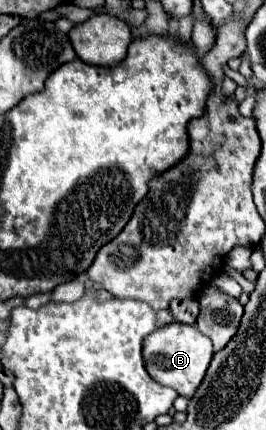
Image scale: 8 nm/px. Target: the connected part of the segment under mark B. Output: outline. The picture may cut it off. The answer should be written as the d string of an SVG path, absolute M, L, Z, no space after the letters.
M180 322L166 324L160 330L148 334L144 338L144 346L142 346L142 356L146 362L148 374L158 384L170 386L180 396L186 396L186 398L192 398L192 394L200 386L200 382L208 370L208 362L212 360L212 354L214 354L212 340L208 336L200 334L200 330L196 326L188 326L188 324L180 324Z

